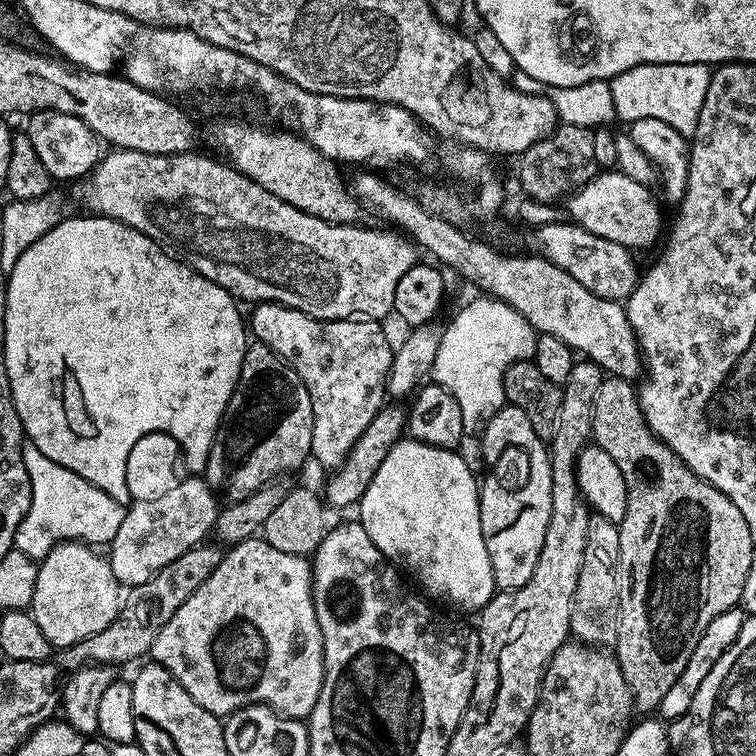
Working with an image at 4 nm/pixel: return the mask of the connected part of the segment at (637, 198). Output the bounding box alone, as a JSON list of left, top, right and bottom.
[567,170,661,250]

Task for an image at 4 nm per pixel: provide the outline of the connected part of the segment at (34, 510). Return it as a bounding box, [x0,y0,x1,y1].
[15,442,125,562]

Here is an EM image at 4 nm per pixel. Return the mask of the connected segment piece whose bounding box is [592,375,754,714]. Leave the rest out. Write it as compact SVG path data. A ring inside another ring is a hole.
M605 375L602 386L598 386L598 394L594 398L592 440L614 460L628 484L625 517L622 518L618 527L620 529L620 563L625 569L632 568L632 585L629 588L627 585L626 595L620 605L620 621L618 622L614 655L620 663L622 678L626 678L626 686L632 691L635 711L644 712L640 714L652 714L659 709L662 698L666 698L670 686L674 686L674 682L678 682L678 674L682 674L686 662L690 662L690 654L694 654L694 646L698 646L698 638L702 638L702 630L706 630L706 626L710 626L710 622L714 622L714 618L718 618L718 614L737 607L741 603L740 595L746 586L746 574L750 574L750 558L754 555L754 542L750 538L750 526L746 526L746 518L742 518L742 510L738 510L738 506L734 506L734 502L730 502L730 498L726 498L726 494L722 494L706 481L700 480L698 474L694 474L694 470L690 470L690 466L686 466L686 462L682 462L682 458L678 458L678 454L674 454L674 450L670 450L670 446L663 444L650 431L640 409L640 400L633 381L624 380L620 376Z

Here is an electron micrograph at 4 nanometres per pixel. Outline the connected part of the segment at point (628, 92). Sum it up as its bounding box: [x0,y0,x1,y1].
[612,64,713,138]

